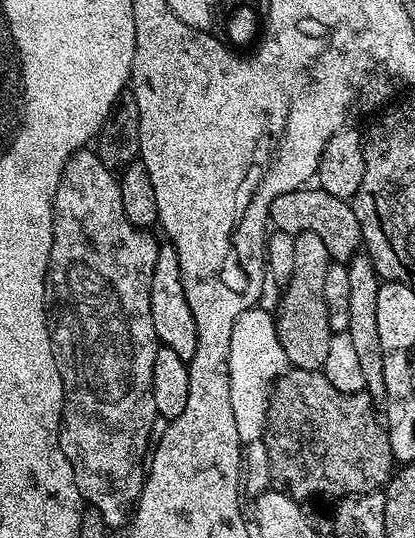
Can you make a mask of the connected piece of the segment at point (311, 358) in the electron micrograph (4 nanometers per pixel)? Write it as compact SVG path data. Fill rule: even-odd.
M302 232L294 237L292 274L282 285L279 312L274 313L277 338L291 368L317 372L325 366L332 335L329 310L325 310L325 270L329 270L332 262L325 242L317 234Z

